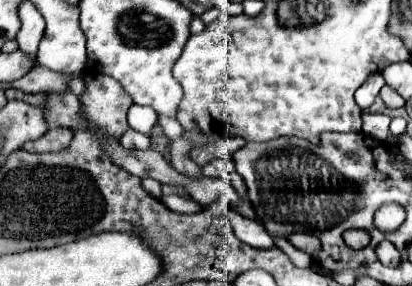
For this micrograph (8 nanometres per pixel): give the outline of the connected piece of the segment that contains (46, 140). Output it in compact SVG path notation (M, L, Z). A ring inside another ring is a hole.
M55 128L55 130L49 130L37 142L27 142L23 146L23 150L29 150L29 152L61 152L71 144L71 140L73 140L73 132L69 128Z

